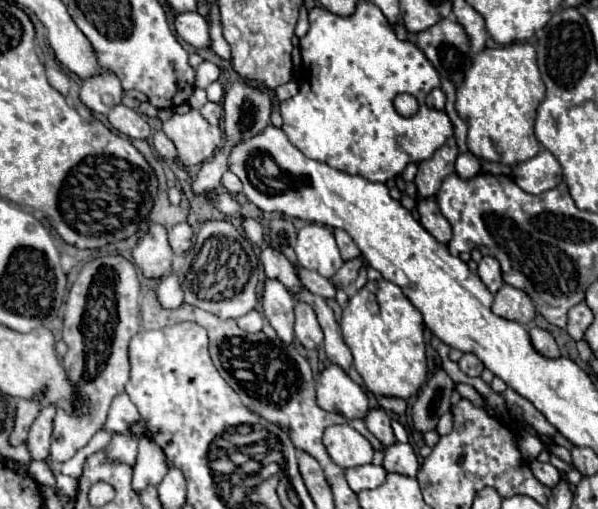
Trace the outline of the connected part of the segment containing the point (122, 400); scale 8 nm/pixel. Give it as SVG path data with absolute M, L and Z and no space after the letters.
M118 394L110 406L110 414L108 414L108 422L106 422L106 430L112 432L120 432L120 434L128 434L128 436L142 436L142 434L130 434L130 426L142 422L140 412L136 410L136 406L130 402L128 394Z

